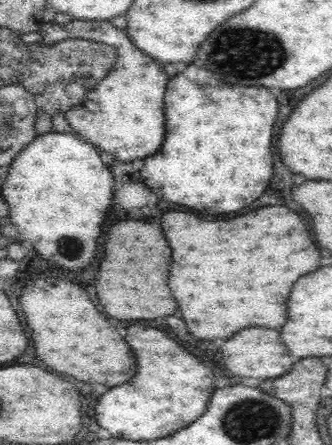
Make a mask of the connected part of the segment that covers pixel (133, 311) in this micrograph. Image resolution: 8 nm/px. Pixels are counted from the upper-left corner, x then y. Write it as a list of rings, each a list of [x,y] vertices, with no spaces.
[[[140,220],[118,222],[108,230],[104,258],[96,274],[96,288],[104,312],[118,320],[154,320],[170,316],[178,304],[168,288],[172,250],[160,228]]]

